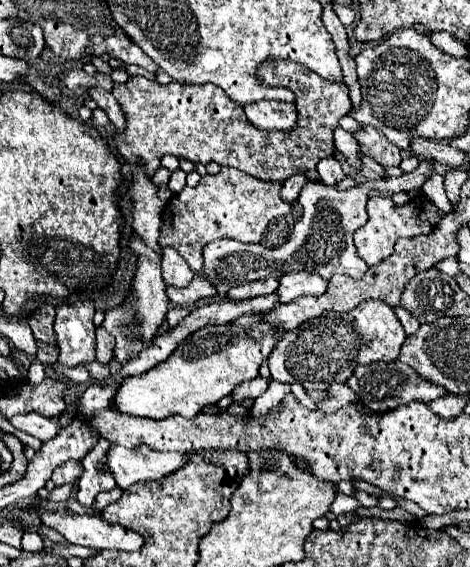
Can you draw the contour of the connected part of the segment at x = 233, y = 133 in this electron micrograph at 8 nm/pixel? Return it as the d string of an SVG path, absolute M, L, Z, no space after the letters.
M267 58L257 70L259 83L265 86L281 86L289 88L297 100L295 106L298 111L297 128L291 132L265 132L255 126L249 126L245 112L239 104L235 104L221 88L215 88L213 84L181 84L181 82L171 82L171 84L159 84L155 80L147 80L143 76L131 76L131 80L123 84L115 84L113 96L119 100L121 110L127 116L127 128L123 134L115 134L117 148L121 156L133 164L133 170L139 162L145 162L149 166L151 174L157 170L157 160L163 154L173 154L173 156L183 156L195 164L207 164L207 162L217 162L219 166L229 166L237 168L245 174L251 174L261 180L273 180L273 182L283 182L289 176L303 172L309 180L317 180L317 162L323 158L333 156L333 132L339 126L341 116L345 116L351 110L351 100L349 100L349 90L345 84L333 84L323 78L319 78L315 72L305 68L299 62L293 60L283 60L283 58Z

